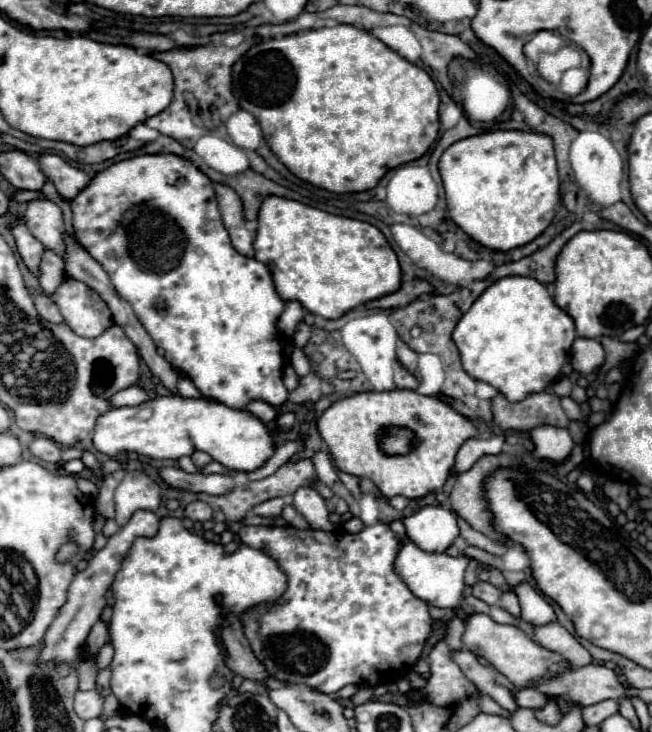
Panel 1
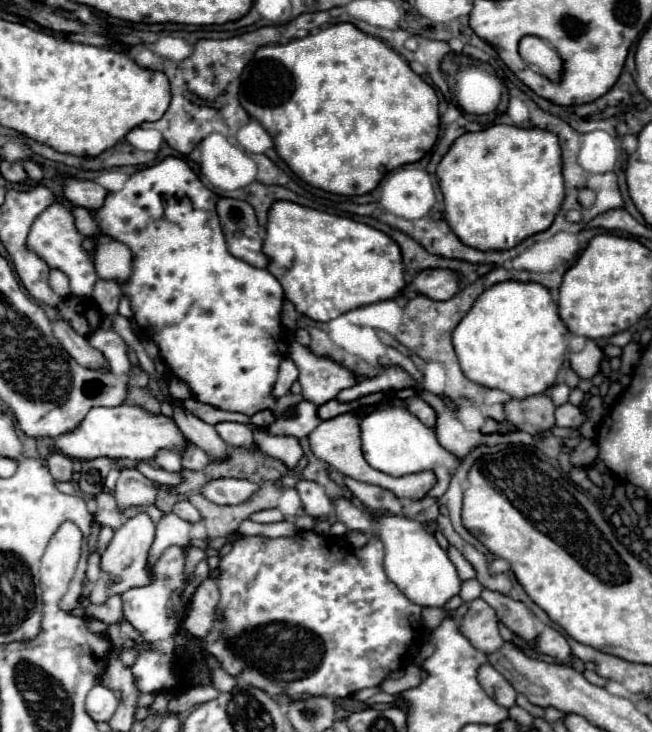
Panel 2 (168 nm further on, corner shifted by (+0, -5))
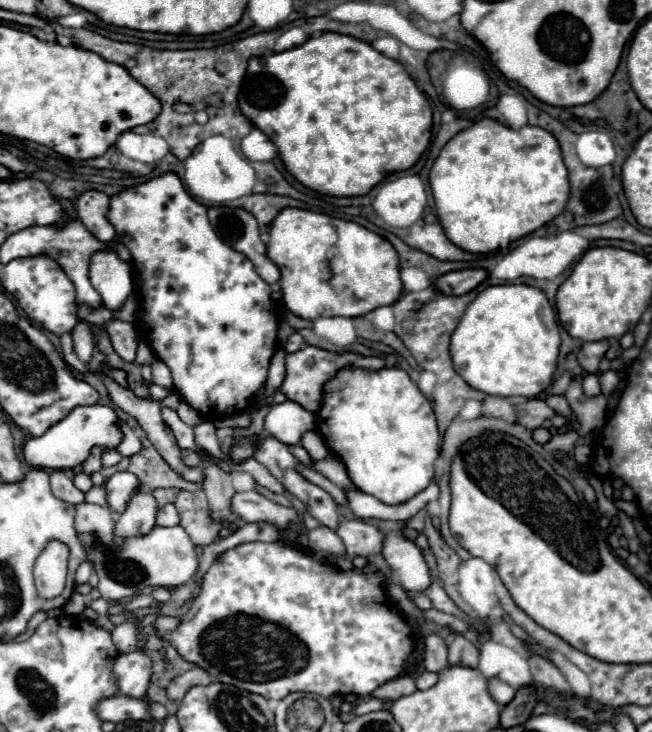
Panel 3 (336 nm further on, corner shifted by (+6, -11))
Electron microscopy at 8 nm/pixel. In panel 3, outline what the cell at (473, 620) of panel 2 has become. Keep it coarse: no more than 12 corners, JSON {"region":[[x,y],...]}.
{"region":[[464,634],[448,640],[448,662],[478,666],[478,646]]}

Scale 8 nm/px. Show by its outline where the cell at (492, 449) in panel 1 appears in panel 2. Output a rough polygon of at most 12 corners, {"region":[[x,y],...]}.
{"region":[[386,394],[362,416],[366,462],[400,478],[430,470],[440,498],[460,464],[434,428]]}

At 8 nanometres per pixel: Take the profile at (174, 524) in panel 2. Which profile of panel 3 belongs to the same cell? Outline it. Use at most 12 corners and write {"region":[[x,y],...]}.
{"region":[[76,504],[76,532],[108,602],[198,572],[182,526],[114,546],[110,508]]}

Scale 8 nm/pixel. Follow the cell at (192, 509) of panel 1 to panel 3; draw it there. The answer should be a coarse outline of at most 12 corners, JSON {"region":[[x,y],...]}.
{"region":[[166,504],[156,514],[158,526],[180,524],[176,506]]}

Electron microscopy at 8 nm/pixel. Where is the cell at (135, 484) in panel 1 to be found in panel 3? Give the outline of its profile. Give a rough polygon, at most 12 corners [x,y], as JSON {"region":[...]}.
{"region":[[116,472],[104,484],[108,504],[122,514],[142,488],[130,472]]}

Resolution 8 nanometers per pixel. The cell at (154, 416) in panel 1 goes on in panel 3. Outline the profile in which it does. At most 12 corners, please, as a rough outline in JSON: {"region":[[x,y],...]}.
{"region":[[110,406],[74,408],[30,438],[34,468],[70,470],[124,434]]}

